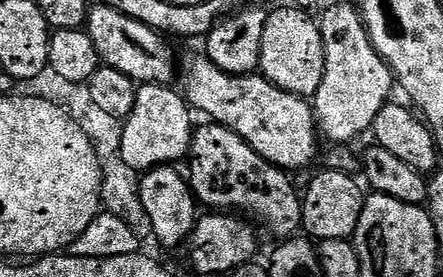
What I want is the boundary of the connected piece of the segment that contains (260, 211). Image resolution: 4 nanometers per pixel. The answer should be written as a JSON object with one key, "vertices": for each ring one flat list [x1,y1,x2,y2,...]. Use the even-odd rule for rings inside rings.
{"vertices":[[207,124,192,136,186,177,197,203,212,212,243,212,265,226,276,240,287,240,301,229,304,220,302,194,291,182,289,171,270,164,242,136,228,126]]}

